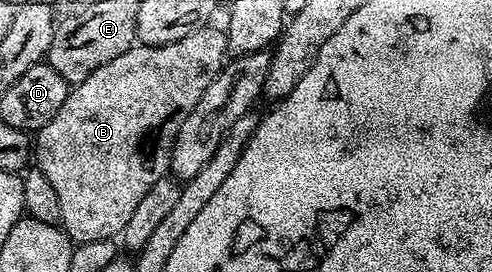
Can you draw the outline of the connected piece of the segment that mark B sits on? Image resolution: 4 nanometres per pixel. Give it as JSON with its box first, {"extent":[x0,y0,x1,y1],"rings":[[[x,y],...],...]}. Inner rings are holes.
{"extent":[34,24,229,243],"rings":[[[209,24],[182,36],[174,44],[161,46],[131,46],[122,56],[102,64],[86,80],[75,83],[66,96],[66,104],[49,122],[35,131],[34,166],[50,180],[58,201],[62,203],[60,226],[73,243],[90,240],[106,240],[123,235],[130,215],[138,203],[169,173],[168,165],[172,145],[178,136],[178,128],[186,116],[194,112],[194,104],[202,100],[202,92],[210,88],[214,76],[229,57],[228,35],[223,29],[215,30]]]}

